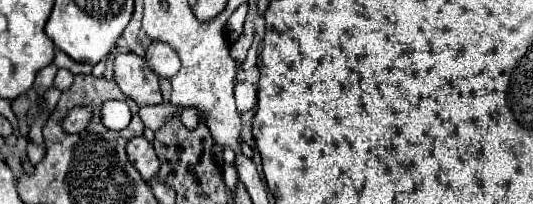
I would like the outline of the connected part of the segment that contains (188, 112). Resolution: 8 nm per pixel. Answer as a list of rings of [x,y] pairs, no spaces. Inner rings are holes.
[[[183,108],[181,120],[183,120],[183,124],[185,124],[187,128],[195,128],[197,122],[201,120],[201,112],[199,112],[197,108]]]

